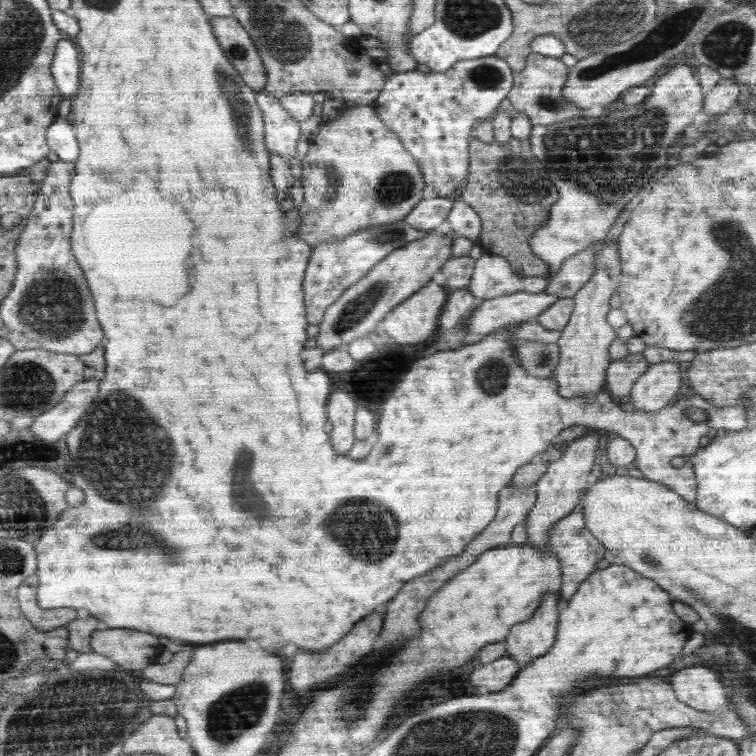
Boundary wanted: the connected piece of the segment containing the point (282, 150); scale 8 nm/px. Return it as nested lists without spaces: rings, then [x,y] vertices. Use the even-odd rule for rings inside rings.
[[[266,91],[257,92],[257,103],[265,121],[265,145],[270,154],[279,154],[289,162],[296,155],[301,137],[301,122],[282,106],[280,99]]]

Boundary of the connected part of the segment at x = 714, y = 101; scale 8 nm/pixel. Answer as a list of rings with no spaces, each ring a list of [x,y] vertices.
[[[721,78],[706,94],[704,119],[718,117],[728,112],[728,109],[738,101],[739,94],[740,84],[736,79]]]

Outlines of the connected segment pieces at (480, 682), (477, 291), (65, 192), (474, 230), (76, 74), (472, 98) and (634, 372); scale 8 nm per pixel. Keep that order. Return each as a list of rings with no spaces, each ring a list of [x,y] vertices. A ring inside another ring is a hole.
[[[503,652],[499,660],[478,666],[470,674],[470,684],[474,688],[484,686],[489,693],[501,692],[512,684],[521,672],[520,664],[513,662],[507,655]]]
[[[484,254],[475,260],[473,275],[470,277],[469,292],[476,300],[490,300],[496,297],[528,292],[544,292],[547,279],[538,276],[519,278],[512,272],[510,262],[503,256]]]
[[[57,161],[50,164],[47,171],[47,176],[42,182],[39,195],[36,197],[36,201],[34,201],[34,206],[31,210],[31,216],[26,228],[26,232],[22,234],[21,240],[18,241],[17,254],[18,262],[21,263],[21,268],[18,269],[18,278],[15,282],[13,293],[8,296],[8,299],[6,299],[4,303],[2,303],[1,310],[2,318],[5,319],[6,326],[12,330],[7,338],[10,339],[10,342],[14,342],[14,346],[17,346],[18,351],[42,349],[53,353],[79,355],[88,354],[89,352],[92,352],[94,348],[98,348],[98,346],[104,344],[104,340],[102,340],[102,338],[104,338],[104,330],[100,330],[102,327],[100,324],[98,324],[92,294],[90,294],[90,290],[88,290],[89,286],[86,284],[86,278],[84,278],[84,274],[82,274],[81,266],[78,263],[76,256],[73,254],[73,214],[76,211],[76,203],[73,201],[71,189],[72,181],[75,176],[75,163]]]
[[[460,200],[454,202],[446,221],[434,231],[453,233],[475,242],[482,234],[481,221],[477,213],[470,204]]]
[[[65,37],[57,45],[52,73],[60,88],[62,100],[72,99],[81,88],[82,55],[75,40]]]
[[[494,54],[457,62],[446,72],[424,73],[414,69],[394,73],[386,78],[377,101],[371,103],[385,125],[400,137],[404,148],[414,156],[424,182],[435,189],[435,196],[448,197],[464,182],[468,174],[464,136],[468,138],[476,120],[492,116],[506,94],[512,92],[510,67],[505,59]]]
[[[642,353],[628,354],[620,360],[612,360],[605,372],[605,388],[612,393],[612,397],[620,401],[626,400],[634,383],[648,367],[648,360]]]

